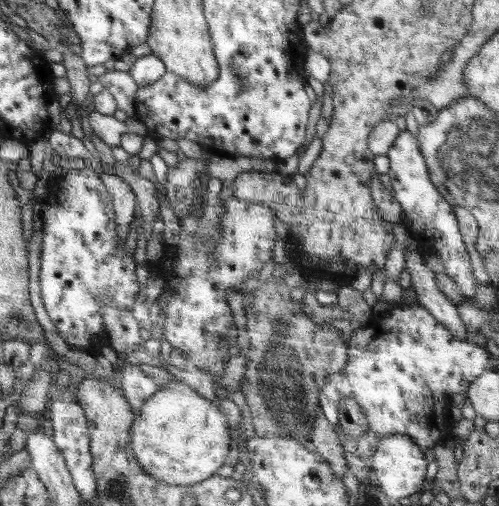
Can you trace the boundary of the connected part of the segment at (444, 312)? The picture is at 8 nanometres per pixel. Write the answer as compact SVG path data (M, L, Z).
M404 251L406 258L405 268L411 275L411 286L417 292L417 301L428 309L433 318L447 327L451 333L460 339L467 337L466 326L460 319L457 304L449 300L437 286L435 273L426 265L419 253Z

